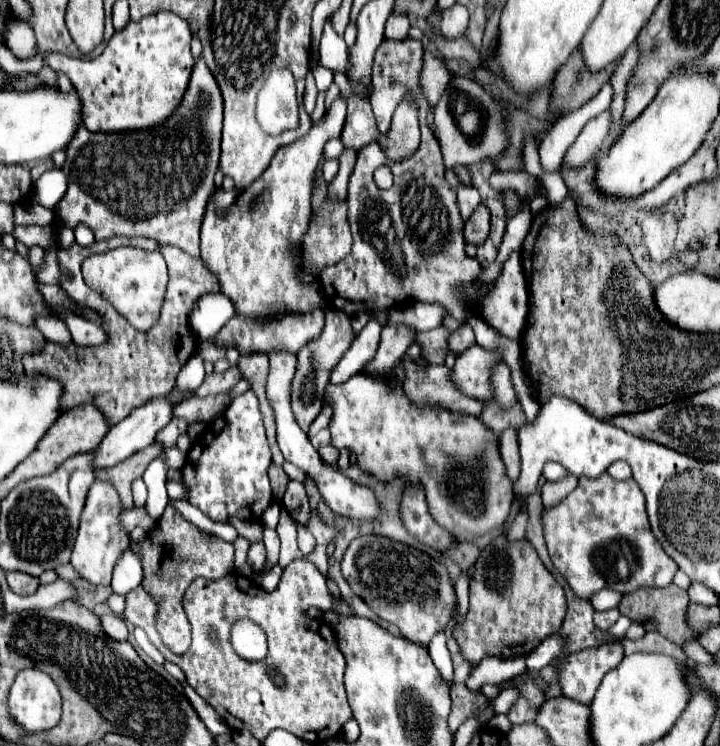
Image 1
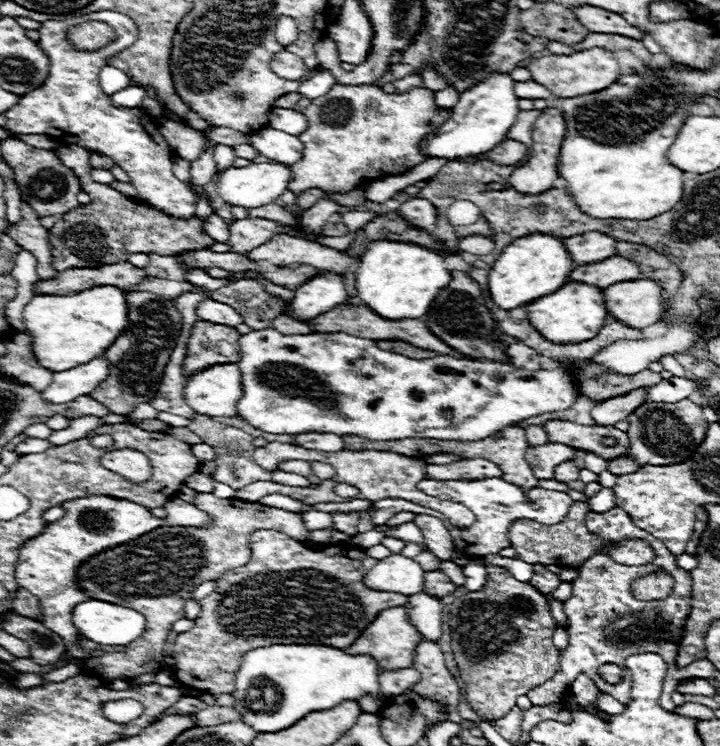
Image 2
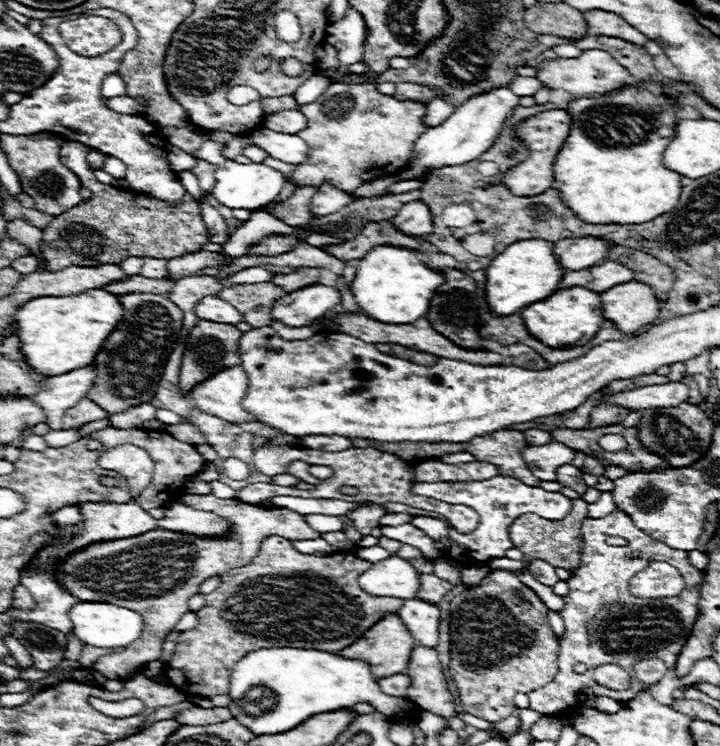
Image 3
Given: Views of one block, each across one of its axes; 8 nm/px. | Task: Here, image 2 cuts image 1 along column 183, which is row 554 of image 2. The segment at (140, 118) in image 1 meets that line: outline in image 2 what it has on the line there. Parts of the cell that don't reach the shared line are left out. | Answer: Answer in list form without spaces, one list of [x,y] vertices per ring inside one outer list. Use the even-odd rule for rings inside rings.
[[[84,496],[64,502],[62,508],[66,514],[60,520],[46,524],[38,536],[20,546],[14,576],[19,587],[32,592],[40,600],[44,626],[64,640],[66,654],[76,660],[86,660],[86,652],[80,646],[78,632],[72,624],[72,608],[80,604],[80,600],[88,600],[84,590],[78,586],[78,568],[108,548],[126,544],[154,528],[160,528],[164,520],[152,516],[152,512],[142,504],[112,496]]]

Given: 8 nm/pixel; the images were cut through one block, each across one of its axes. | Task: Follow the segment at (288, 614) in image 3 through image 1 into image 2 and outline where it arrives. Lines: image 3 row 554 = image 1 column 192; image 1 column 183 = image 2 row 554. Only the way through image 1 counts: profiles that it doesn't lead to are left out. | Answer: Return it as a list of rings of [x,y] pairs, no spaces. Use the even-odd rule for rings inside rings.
[[[256,530],[250,534],[250,550],[250,562],[220,576],[216,580],[214,592],[200,600],[202,612],[196,618],[194,628],[176,636],[172,656],[176,660],[174,678],[178,682],[196,690],[210,690],[208,694],[234,692],[234,678],[248,650],[272,644],[328,644],[336,648],[348,648],[378,616],[380,610],[390,606],[404,606],[408,602],[408,596],[404,594],[378,592],[364,586],[362,578],[372,566],[378,564],[378,560],[366,556],[362,548],[350,544],[308,548],[278,530]]]

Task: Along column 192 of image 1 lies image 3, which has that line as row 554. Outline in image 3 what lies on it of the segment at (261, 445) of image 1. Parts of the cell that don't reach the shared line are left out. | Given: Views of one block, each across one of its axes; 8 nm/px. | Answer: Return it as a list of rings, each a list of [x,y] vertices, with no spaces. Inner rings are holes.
[[[494,476],[488,480],[480,480],[480,482],[420,482],[420,484],[414,484],[412,492],[418,496],[430,496],[430,498],[444,500],[444,502],[460,502],[478,512],[480,526],[476,528],[476,532],[472,534],[452,532],[454,540],[446,556],[456,562],[460,562],[460,558],[466,558],[466,556],[476,562],[488,562],[492,558],[502,558],[508,548],[514,548],[510,540],[510,526],[518,516],[532,512],[548,520],[560,520],[572,508],[572,500],[562,496],[560,492],[546,492],[538,486],[526,486],[524,482],[506,478],[506,476]]]

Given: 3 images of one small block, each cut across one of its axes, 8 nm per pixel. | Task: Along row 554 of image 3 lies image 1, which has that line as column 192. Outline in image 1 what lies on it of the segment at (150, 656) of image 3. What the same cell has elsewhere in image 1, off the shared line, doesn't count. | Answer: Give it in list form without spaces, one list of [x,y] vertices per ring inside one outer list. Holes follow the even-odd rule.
[[[200,58],[194,64],[184,100],[166,122],[146,130],[102,134],[100,142],[80,126],[66,150],[62,172],[70,184],[56,208],[58,218],[70,228],[78,222],[86,224],[96,240],[142,236],[200,256],[200,224],[218,170],[222,108],[220,86]]]

